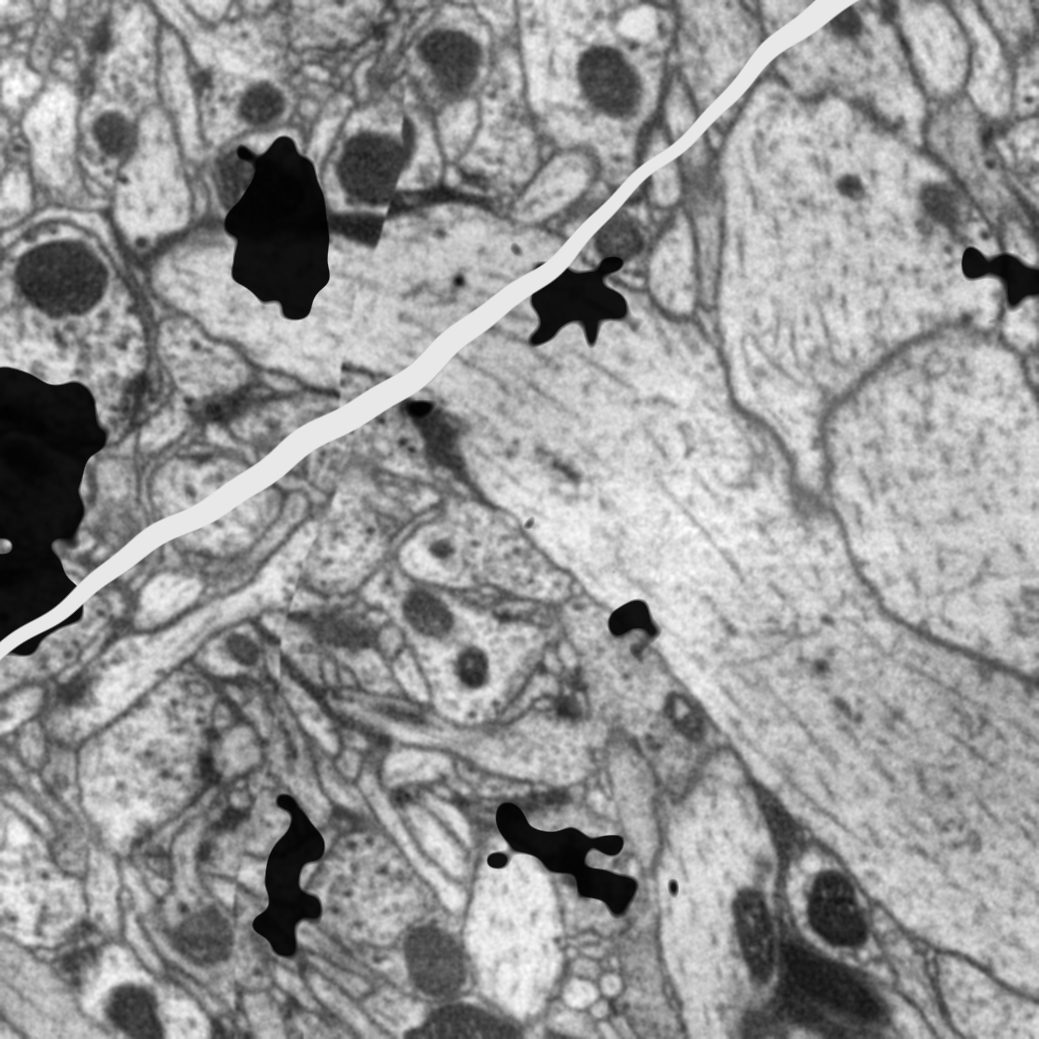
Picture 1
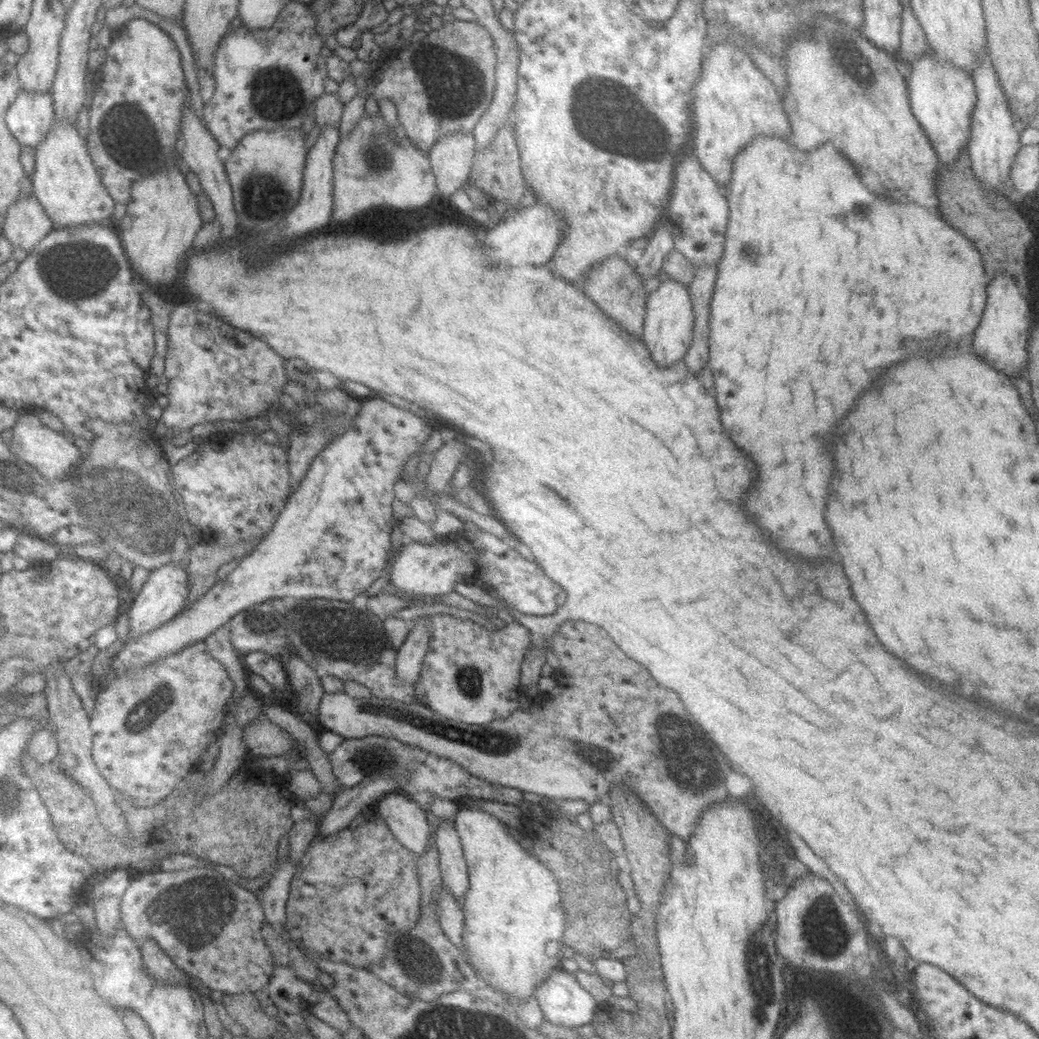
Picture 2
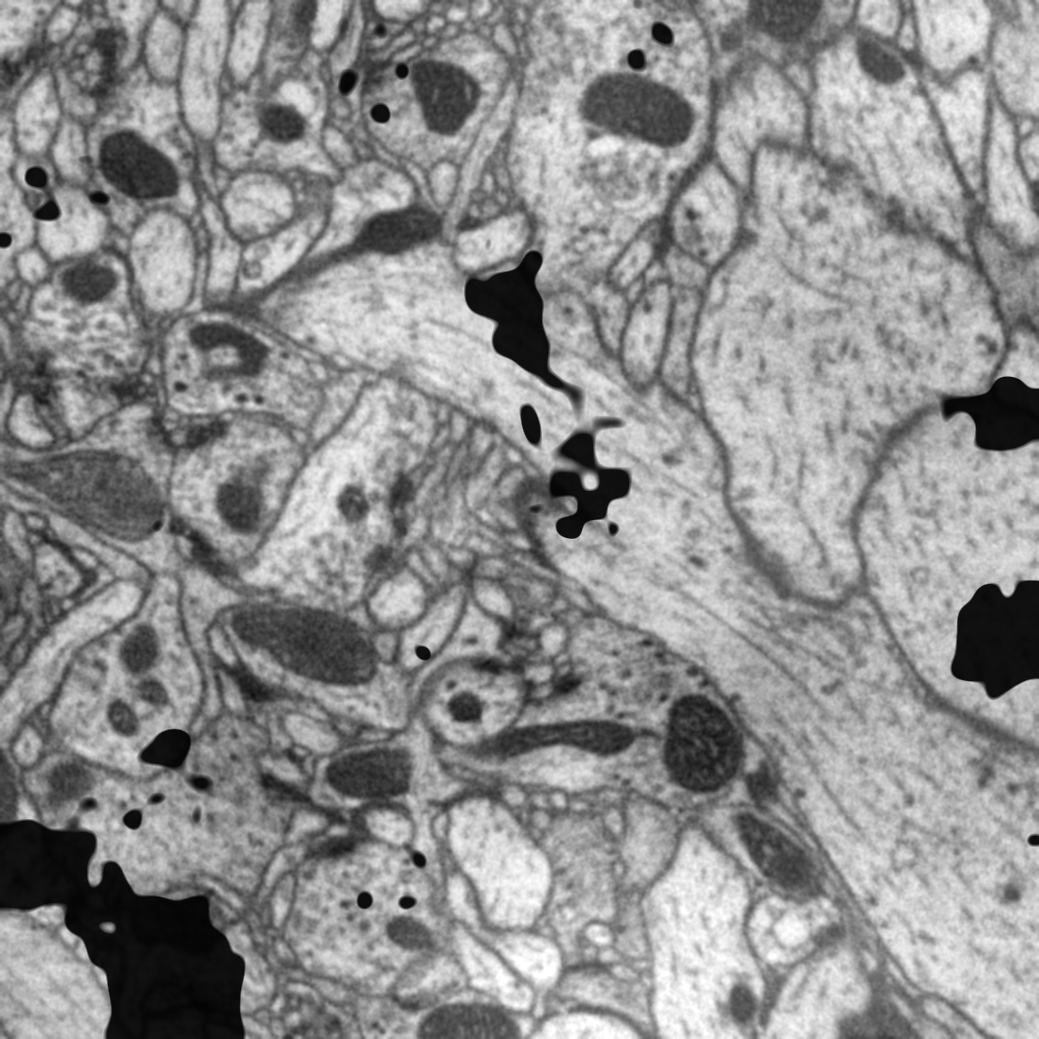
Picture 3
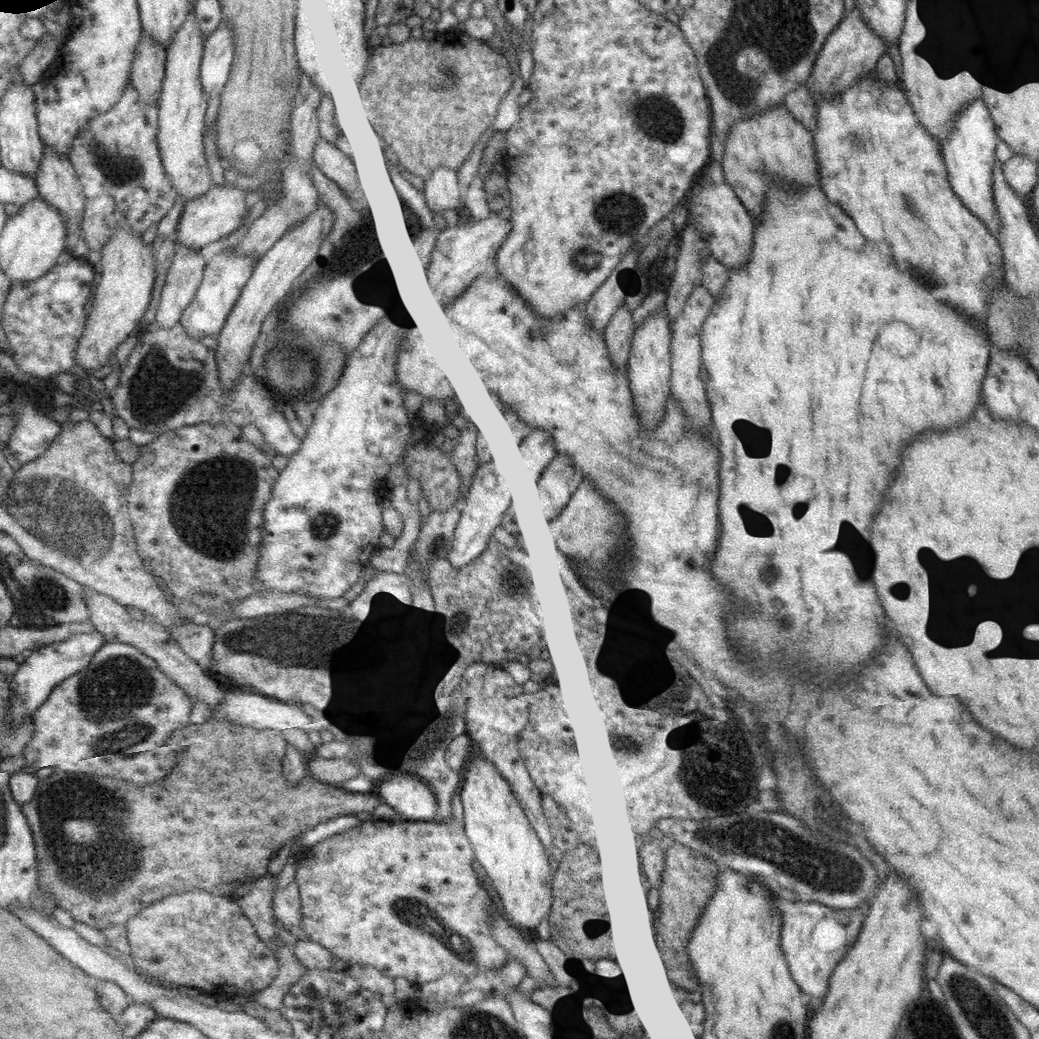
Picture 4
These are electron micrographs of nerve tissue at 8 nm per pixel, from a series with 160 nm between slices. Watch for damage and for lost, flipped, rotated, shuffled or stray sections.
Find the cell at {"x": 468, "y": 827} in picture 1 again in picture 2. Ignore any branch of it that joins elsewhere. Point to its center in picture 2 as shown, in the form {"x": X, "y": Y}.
{"x": 451, "y": 863}

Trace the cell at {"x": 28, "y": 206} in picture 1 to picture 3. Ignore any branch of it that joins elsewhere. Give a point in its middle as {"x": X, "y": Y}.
{"x": 33, "y": 270}

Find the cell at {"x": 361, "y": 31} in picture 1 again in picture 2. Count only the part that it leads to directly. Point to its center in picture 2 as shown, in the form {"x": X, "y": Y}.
{"x": 336, "y": 5}

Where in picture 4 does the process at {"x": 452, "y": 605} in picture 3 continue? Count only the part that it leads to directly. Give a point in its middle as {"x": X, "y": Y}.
{"x": 493, "y": 486}

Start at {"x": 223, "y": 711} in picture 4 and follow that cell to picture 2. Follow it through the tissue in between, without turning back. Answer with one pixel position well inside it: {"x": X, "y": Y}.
{"x": 615, "y": 723}

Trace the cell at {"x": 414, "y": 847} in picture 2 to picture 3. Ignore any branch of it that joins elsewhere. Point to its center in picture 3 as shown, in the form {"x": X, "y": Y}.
{"x": 386, "y": 823}

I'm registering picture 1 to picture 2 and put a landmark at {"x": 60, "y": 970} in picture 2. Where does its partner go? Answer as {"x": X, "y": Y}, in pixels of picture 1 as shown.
{"x": 66, "y": 999}

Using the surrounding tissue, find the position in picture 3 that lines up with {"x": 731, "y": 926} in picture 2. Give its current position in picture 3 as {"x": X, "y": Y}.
{"x": 716, "y": 894}

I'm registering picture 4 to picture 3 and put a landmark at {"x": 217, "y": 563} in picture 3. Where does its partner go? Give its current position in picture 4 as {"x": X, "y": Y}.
{"x": 191, "y": 584}

